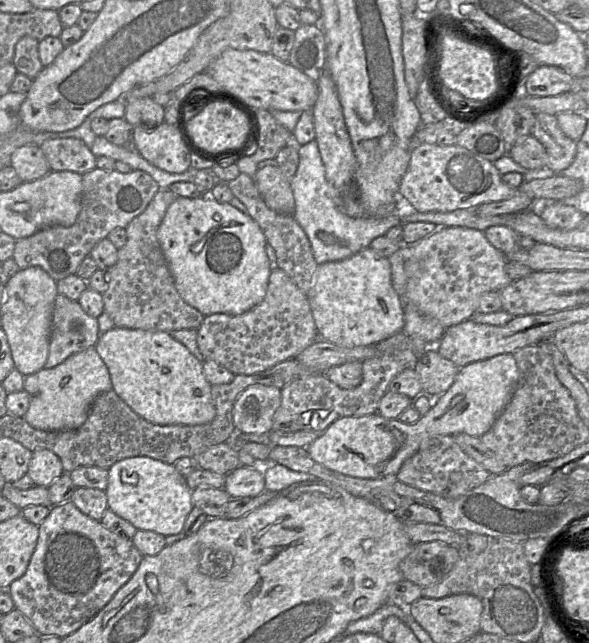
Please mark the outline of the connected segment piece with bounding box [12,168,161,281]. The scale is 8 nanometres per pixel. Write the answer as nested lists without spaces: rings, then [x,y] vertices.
[[[94,168],[83,174],[81,210],[70,227],[52,226],[16,241],[13,259],[20,269],[38,266],[55,281],[76,274],[94,246],[116,228],[126,228],[140,215],[160,190],[158,183],[146,172],[132,170],[121,173]]]

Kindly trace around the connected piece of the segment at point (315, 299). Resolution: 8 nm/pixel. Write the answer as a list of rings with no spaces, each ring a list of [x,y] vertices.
[[[370,247],[364,248],[361,251],[357,252],[356,254],[340,261],[331,261],[318,264],[314,282],[308,293],[308,297],[319,337],[340,347],[353,348],[358,346],[373,345],[382,340],[385,340],[386,338],[389,338],[395,333],[402,331],[404,326],[404,313],[403,313],[404,300],[393,288],[391,279],[390,261],[387,257],[378,256]]]

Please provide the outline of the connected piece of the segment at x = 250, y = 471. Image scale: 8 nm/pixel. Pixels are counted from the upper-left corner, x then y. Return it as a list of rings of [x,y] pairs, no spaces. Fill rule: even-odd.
[[[258,464],[256,467],[243,467],[239,466],[232,472],[226,474],[226,481],[224,490],[232,498],[255,497],[265,491],[265,479],[263,476],[262,468],[264,465]]]

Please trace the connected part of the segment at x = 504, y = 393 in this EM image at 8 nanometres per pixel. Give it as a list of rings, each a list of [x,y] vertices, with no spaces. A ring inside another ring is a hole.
[[[499,354],[482,361],[470,363],[459,369],[451,387],[444,394],[434,398],[429,412],[414,424],[404,424],[398,419],[387,419],[377,413],[360,417],[343,417],[329,425],[305,449],[315,462],[343,475],[364,479],[381,479],[385,476],[395,476],[403,463],[414,455],[420,444],[429,437],[459,433],[481,437],[485,434],[508,404],[517,381],[518,367],[513,354]]]

